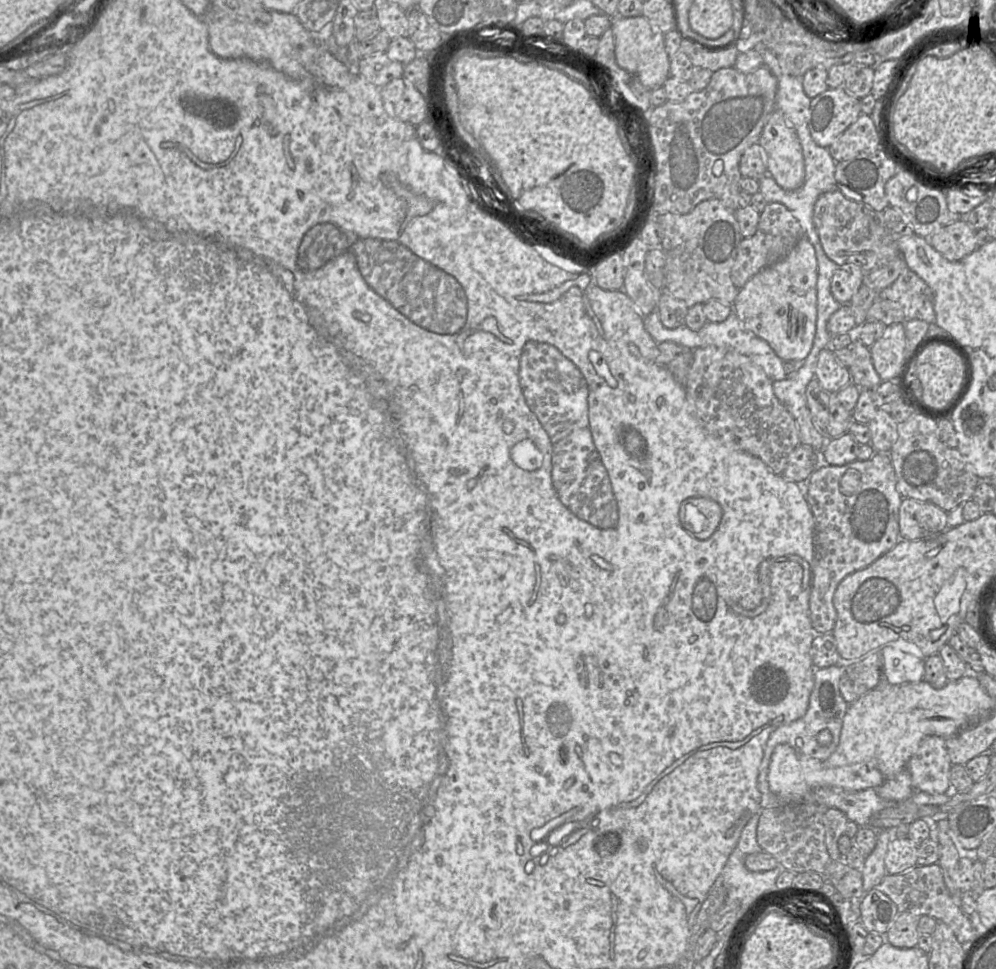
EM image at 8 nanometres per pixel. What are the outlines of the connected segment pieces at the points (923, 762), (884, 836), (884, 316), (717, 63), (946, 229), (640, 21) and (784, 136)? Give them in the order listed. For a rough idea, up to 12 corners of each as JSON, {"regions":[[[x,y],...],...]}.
{"regions":[[[945,738],[922,739],[906,770],[916,790],[952,790]],[[896,829],[878,832],[861,869],[865,891],[888,874],[885,856]],[[907,269],[879,292],[866,321],[933,324],[932,289]],[[683,40],[695,67],[712,72],[733,67],[738,47],[710,52]],[[963,220],[928,240],[957,262],[978,248],[976,231]],[[644,16],[612,18],[618,66],[647,88],[670,77],[664,34]],[[779,111],[758,144],[786,191],[805,176],[801,144]]]}

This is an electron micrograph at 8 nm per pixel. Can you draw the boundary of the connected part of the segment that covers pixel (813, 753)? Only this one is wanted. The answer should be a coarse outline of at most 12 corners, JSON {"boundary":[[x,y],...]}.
{"boundary":[[843,667],[815,671],[804,716],[776,728],[772,751],[789,745],[824,762],[837,745],[849,704],[839,681]]}

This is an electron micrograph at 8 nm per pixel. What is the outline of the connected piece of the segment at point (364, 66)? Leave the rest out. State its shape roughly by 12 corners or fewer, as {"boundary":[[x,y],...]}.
{"boundary":[[385,53],[361,57],[357,75],[377,87],[402,78]]}

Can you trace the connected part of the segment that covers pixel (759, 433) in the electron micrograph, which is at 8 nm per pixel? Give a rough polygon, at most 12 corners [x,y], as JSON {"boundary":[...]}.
{"boundary":[[693,350],[683,385],[706,432],[781,475],[795,418],[748,356]]}

